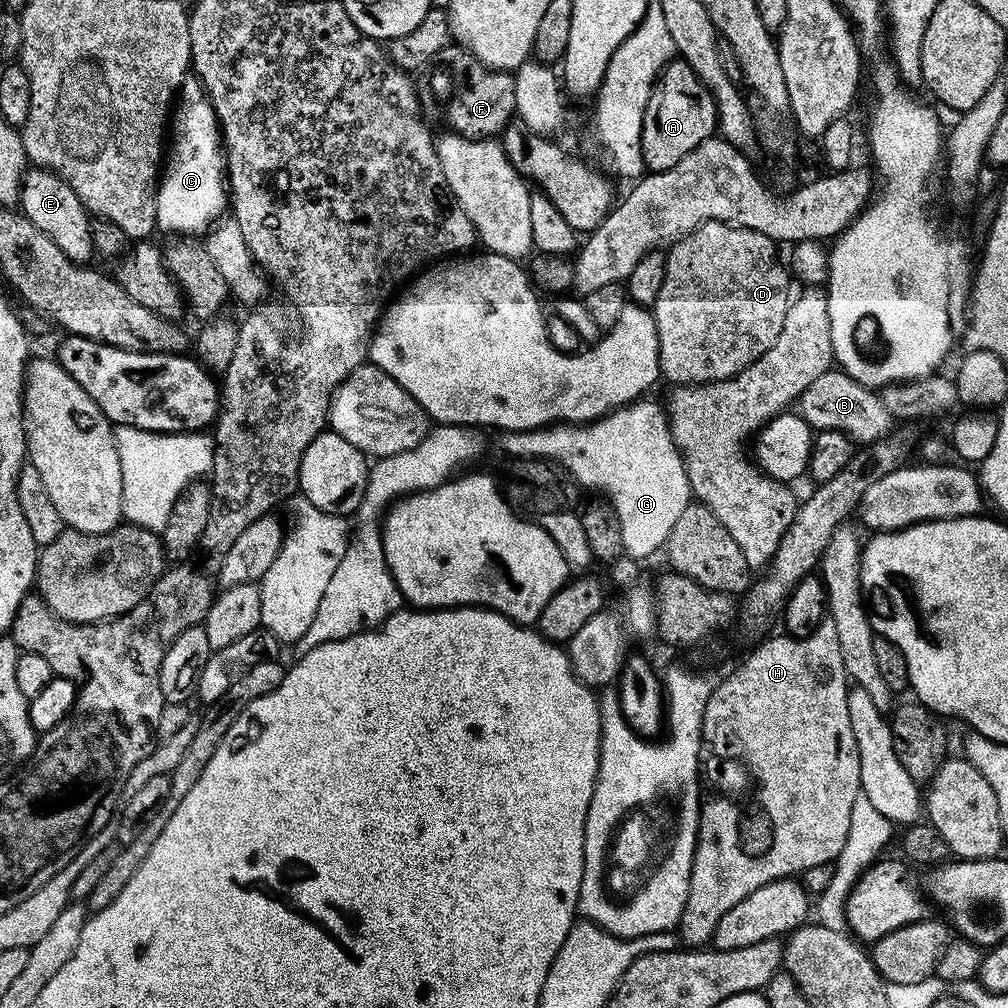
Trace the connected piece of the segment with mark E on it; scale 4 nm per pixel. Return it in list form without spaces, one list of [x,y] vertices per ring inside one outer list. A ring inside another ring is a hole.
[[[29,167],[24,173],[24,184],[20,187],[18,208],[26,219],[42,230],[42,234],[46,234],[46,238],[50,238],[50,242],[54,242],[54,246],[58,246],[58,250],[62,250],[62,254],[66,254],[66,258],[70,258],[70,262],[87,265],[91,261],[88,259],[93,258],[94,249],[90,214],[82,206],[78,194],[74,194],[62,178],[45,168]]]

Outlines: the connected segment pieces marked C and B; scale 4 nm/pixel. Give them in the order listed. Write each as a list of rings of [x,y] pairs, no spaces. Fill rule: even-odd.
[[[185,79],[178,93],[174,119],[170,124],[172,149],[167,149],[166,163],[156,190],[156,227],[162,233],[176,232],[180,238],[196,238],[207,233],[225,215],[230,204],[226,187],[226,157],[222,147],[220,124],[214,106],[208,101],[200,81]]]
[[[839,368],[828,369],[818,379],[810,382],[798,401],[800,415],[815,431],[837,431],[861,445],[868,445],[889,435],[894,428],[892,412],[873,390],[863,387]]]

